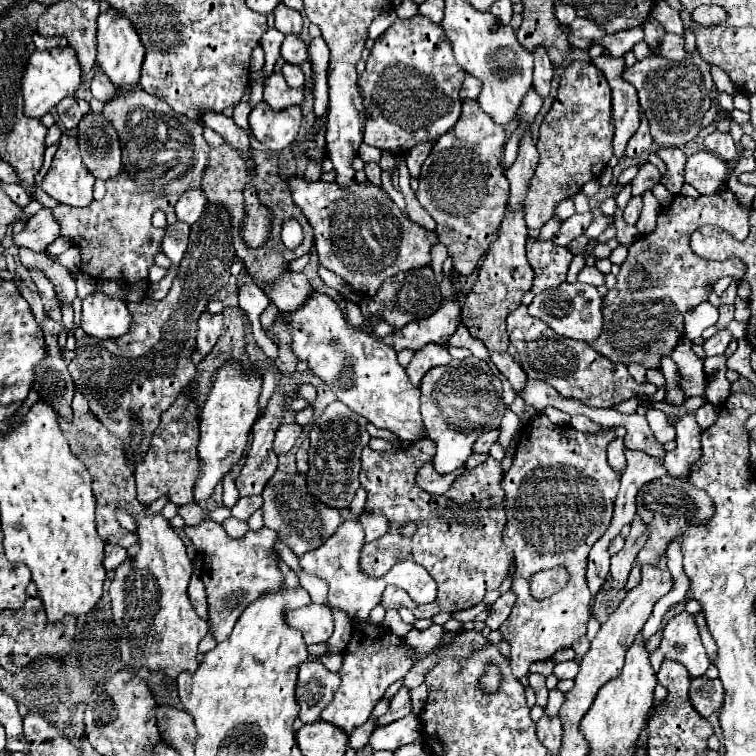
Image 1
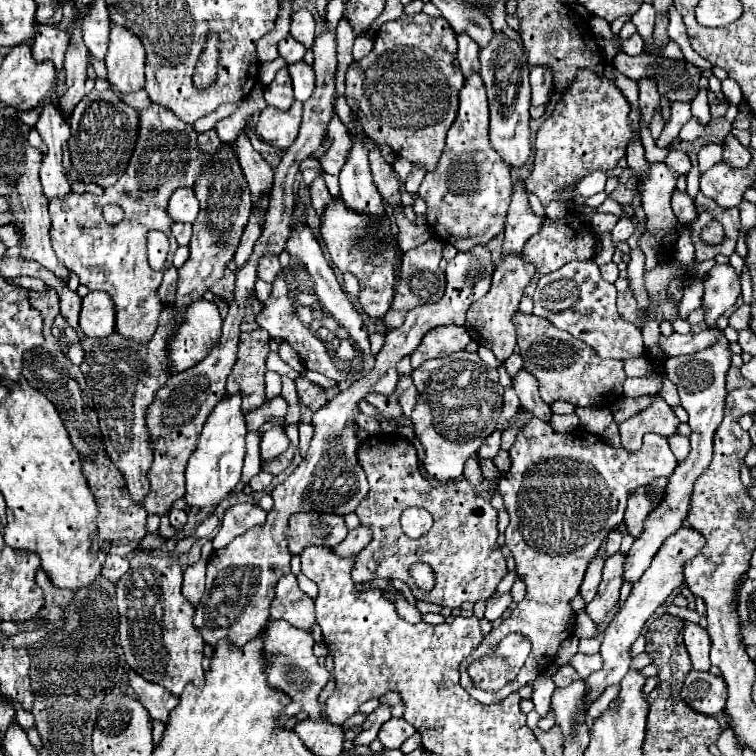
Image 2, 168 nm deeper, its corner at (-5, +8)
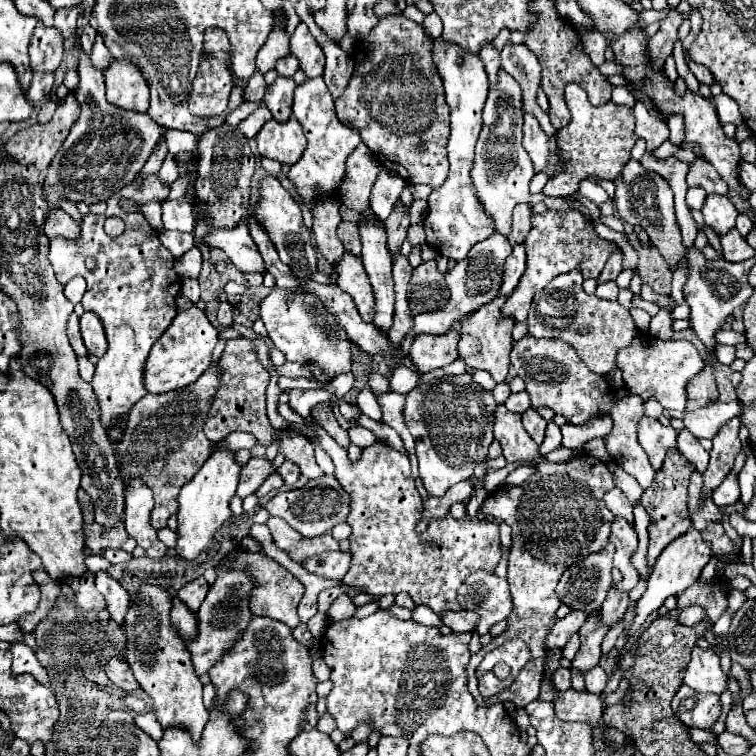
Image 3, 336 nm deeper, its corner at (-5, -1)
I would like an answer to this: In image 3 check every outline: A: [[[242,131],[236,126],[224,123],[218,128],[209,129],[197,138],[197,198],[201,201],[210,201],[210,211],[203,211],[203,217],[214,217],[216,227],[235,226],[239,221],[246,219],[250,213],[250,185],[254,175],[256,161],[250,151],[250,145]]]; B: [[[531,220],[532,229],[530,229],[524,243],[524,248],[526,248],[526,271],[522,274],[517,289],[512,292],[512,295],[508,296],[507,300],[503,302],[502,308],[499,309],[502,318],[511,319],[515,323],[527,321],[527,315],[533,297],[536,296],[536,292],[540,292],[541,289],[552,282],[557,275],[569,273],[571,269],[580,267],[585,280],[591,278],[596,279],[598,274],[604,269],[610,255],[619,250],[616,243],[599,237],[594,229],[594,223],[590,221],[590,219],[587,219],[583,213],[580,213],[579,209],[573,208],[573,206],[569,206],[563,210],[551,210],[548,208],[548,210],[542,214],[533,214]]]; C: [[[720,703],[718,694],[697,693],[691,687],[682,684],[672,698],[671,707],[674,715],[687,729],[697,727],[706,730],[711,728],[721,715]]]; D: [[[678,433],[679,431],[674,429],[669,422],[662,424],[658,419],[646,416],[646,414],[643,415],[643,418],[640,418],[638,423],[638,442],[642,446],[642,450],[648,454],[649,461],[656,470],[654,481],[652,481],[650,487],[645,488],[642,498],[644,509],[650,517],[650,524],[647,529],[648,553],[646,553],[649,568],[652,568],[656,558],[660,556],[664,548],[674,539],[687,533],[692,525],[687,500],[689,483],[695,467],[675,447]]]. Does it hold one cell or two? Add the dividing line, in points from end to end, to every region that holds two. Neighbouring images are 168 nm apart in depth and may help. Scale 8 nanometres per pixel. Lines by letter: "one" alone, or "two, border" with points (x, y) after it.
A: one
B: one
C: one
D: two, border (674, 446), (671, 446), (665, 452), (661, 465), (657, 470)

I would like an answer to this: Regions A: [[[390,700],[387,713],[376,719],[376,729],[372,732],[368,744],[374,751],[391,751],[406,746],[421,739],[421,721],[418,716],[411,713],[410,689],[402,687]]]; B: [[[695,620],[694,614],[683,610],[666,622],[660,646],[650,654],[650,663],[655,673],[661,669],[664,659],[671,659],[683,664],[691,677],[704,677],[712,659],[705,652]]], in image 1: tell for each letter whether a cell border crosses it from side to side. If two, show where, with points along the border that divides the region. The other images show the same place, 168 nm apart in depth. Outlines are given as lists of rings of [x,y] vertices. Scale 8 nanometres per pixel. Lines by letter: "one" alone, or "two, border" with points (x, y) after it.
A: two, border (410, 713), (393, 721), (376, 727)
B: one

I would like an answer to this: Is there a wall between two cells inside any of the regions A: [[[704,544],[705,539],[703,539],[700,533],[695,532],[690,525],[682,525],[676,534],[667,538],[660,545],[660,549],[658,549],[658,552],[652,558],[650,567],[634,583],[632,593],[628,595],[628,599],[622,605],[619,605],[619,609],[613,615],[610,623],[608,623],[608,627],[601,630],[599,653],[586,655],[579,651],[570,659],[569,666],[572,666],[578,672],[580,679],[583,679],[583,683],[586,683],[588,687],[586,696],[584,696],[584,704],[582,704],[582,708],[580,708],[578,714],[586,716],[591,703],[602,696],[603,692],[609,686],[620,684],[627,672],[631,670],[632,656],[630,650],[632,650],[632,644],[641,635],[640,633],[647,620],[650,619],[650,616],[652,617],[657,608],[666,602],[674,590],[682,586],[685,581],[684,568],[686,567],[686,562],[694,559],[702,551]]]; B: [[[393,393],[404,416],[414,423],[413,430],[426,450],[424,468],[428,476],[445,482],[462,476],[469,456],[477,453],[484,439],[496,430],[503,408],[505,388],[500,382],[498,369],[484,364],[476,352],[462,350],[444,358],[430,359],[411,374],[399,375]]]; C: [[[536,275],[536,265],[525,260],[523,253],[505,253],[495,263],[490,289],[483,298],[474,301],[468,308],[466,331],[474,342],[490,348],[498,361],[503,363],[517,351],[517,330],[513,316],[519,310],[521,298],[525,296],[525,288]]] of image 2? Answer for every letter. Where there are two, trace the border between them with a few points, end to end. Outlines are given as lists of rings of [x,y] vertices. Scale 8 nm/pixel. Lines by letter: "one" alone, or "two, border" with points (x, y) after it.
A: two, border (599, 653), (602, 660), (601, 668), (583, 679)
B: two, border (411, 374), (417, 390), (417, 399), (410, 418)
C: one

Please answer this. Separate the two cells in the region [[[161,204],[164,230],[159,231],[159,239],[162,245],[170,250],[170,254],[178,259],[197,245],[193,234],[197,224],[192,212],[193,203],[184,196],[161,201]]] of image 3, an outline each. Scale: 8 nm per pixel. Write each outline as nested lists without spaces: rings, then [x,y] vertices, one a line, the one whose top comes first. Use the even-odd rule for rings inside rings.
[[[186,196],[180,199],[164,200],[162,204],[162,223],[164,230],[174,230],[181,233],[193,233],[197,224],[192,212],[193,203]]]
[[[174,230],[159,231],[159,239],[162,245],[170,250],[170,254],[175,259],[182,257],[186,251],[197,245],[193,233],[181,233]]]

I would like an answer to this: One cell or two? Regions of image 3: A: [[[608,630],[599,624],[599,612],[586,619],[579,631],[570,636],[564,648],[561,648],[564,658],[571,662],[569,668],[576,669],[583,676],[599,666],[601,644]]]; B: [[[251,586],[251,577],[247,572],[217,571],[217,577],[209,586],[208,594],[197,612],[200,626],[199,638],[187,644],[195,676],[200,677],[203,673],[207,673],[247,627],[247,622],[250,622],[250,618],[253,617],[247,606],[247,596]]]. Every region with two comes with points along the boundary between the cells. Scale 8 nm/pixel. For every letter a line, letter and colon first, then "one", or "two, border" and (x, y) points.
A: two, border (577, 633), (578, 648), (571, 661)
B: one

